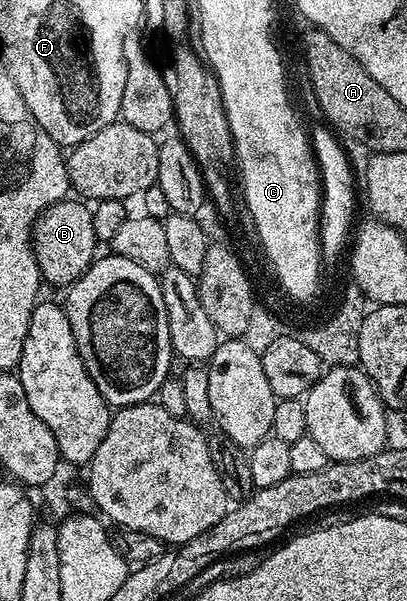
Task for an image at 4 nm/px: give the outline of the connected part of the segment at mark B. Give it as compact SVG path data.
M79 198L59 200L36 218L35 227L31 230L31 245L37 258L39 275L46 283L48 280L51 284L70 286L83 277L87 267L96 259L92 209L85 205Z

